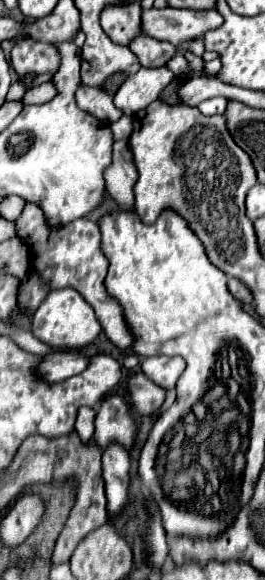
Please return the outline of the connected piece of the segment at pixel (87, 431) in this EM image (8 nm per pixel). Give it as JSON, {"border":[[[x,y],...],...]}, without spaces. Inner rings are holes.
{"border":[[[81,407],[78,410],[75,430],[83,443],[87,442],[94,434],[94,421],[97,414],[95,408]]]}

